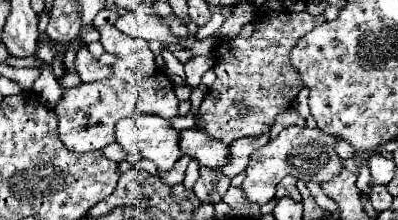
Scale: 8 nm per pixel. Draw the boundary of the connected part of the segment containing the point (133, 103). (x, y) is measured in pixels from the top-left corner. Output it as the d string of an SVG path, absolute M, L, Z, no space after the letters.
M98 27L100 43L104 51L116 53L120 59L112 65L114 75L102 83L82 83L80 87L64 89L64 97L56 107L58 129L62 143L70 151L98 151L114 143L114 125L130 115L158 115L162 119L172 119L178 115L178 99L174 85L162 85L156 79L150 79L156 73L154 53L148 47L148 41L130 37L116 27Z

